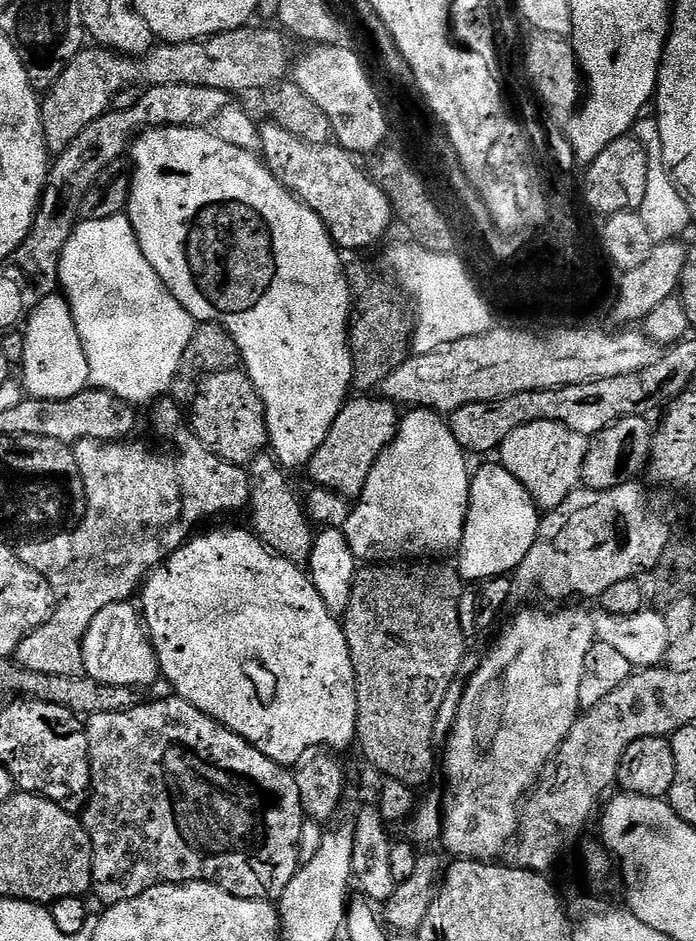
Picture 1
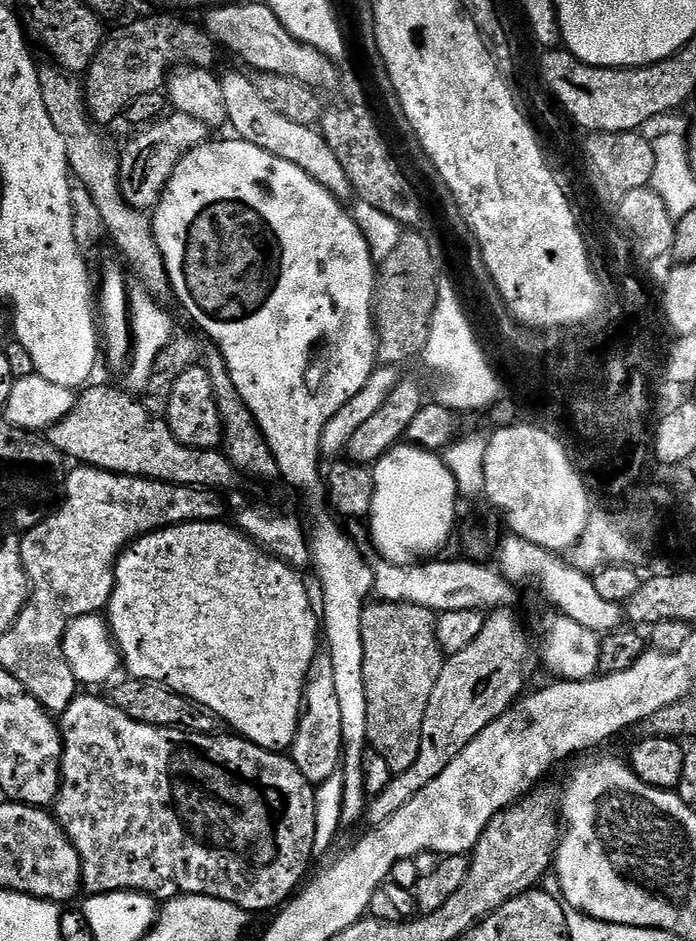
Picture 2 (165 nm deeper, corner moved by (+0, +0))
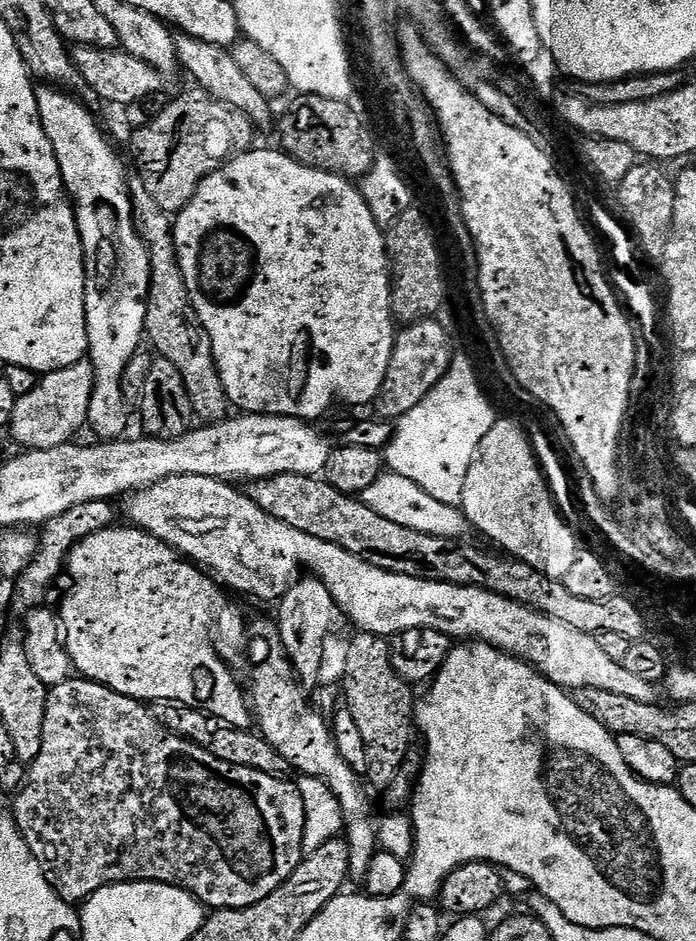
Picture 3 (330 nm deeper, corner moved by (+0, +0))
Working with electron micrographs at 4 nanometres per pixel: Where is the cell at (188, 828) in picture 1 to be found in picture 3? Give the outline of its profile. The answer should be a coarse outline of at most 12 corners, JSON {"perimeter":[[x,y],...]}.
{"perimeter":[[51,685],[16,828],[50,886],[262,902],[298,798],[141,701]]}

